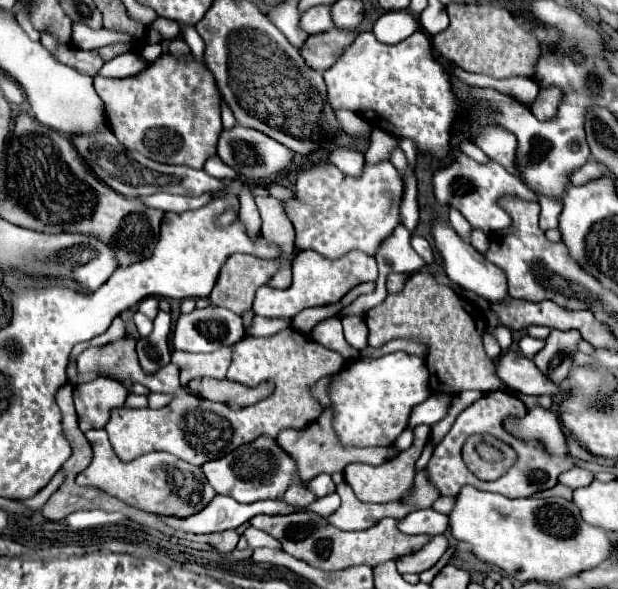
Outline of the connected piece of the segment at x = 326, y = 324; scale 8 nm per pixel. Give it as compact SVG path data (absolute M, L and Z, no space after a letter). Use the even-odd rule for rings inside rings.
M339 318L321 320L311 330L311 340L315 340L317 344L321 344L325 348L331 348L331 350L339 352L345 360L355 360L357 358L357 350L353 350L343 338L343 330L341 330L341 320Z

